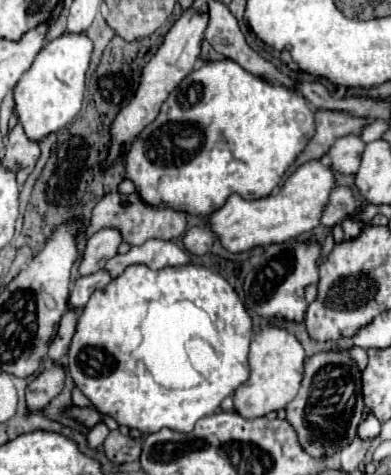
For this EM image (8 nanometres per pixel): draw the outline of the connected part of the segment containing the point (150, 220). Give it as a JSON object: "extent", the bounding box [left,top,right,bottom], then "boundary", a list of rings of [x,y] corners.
{"extent":[86,193,186,245],"boundary":[[[108,193],[102,197],[102,201],[92,211],[92,223],[86,229],[88,235],[104,229],[104,227],[118,227],[122,231],[122,237],[130,245],[142,245],[148,239],[176,239],[186,231],[186,213],[174,211],[172,207],[150,207],[148,203],[142,203],[142,199],[122,193]]]}

